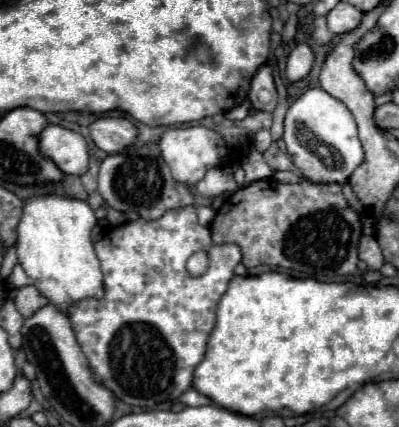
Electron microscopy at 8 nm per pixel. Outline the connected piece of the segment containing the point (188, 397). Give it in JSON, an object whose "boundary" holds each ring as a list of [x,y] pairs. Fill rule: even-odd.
{"boundary":[[[194,388],[186,390],[182,396],[180,396],[180,402],[186,404],[186,406],[208,406],[212,404],[212,400],[208,396],[202,396],[200,392],[196,392]]]}

